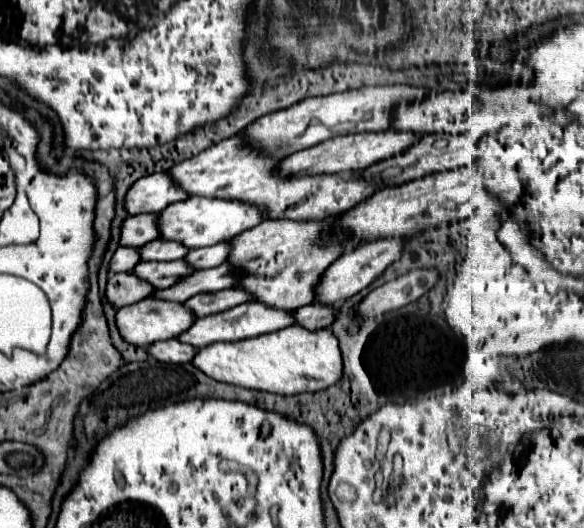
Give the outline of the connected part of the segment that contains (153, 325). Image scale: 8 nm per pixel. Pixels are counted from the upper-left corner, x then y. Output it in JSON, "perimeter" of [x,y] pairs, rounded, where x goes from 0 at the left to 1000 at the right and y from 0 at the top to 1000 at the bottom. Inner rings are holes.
{"perimeter":[[[252,564],[252,568],[231,572],[224,580],[204,583],[197,606],[200,606],[204,633],[214,648],[248,659],[262,648],[307,636],[307,629],[313,629],[313,621],[320,621],[320,614],[327,614],[327,606],[334,606],[334,598],[320,598],[320,591],[313,591],[310,576],[293,576],[286,568],[255,568]]]}

